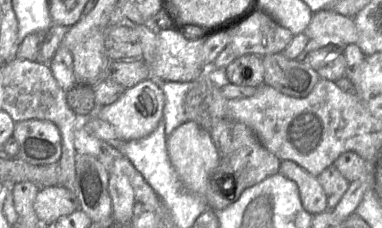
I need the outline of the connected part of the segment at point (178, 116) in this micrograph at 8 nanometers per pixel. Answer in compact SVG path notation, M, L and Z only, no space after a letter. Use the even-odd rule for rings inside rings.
M159 82L165 97L163 119L165 121L165 135L167 137L180 125L185 123L184 99L192 87L191 82Z

